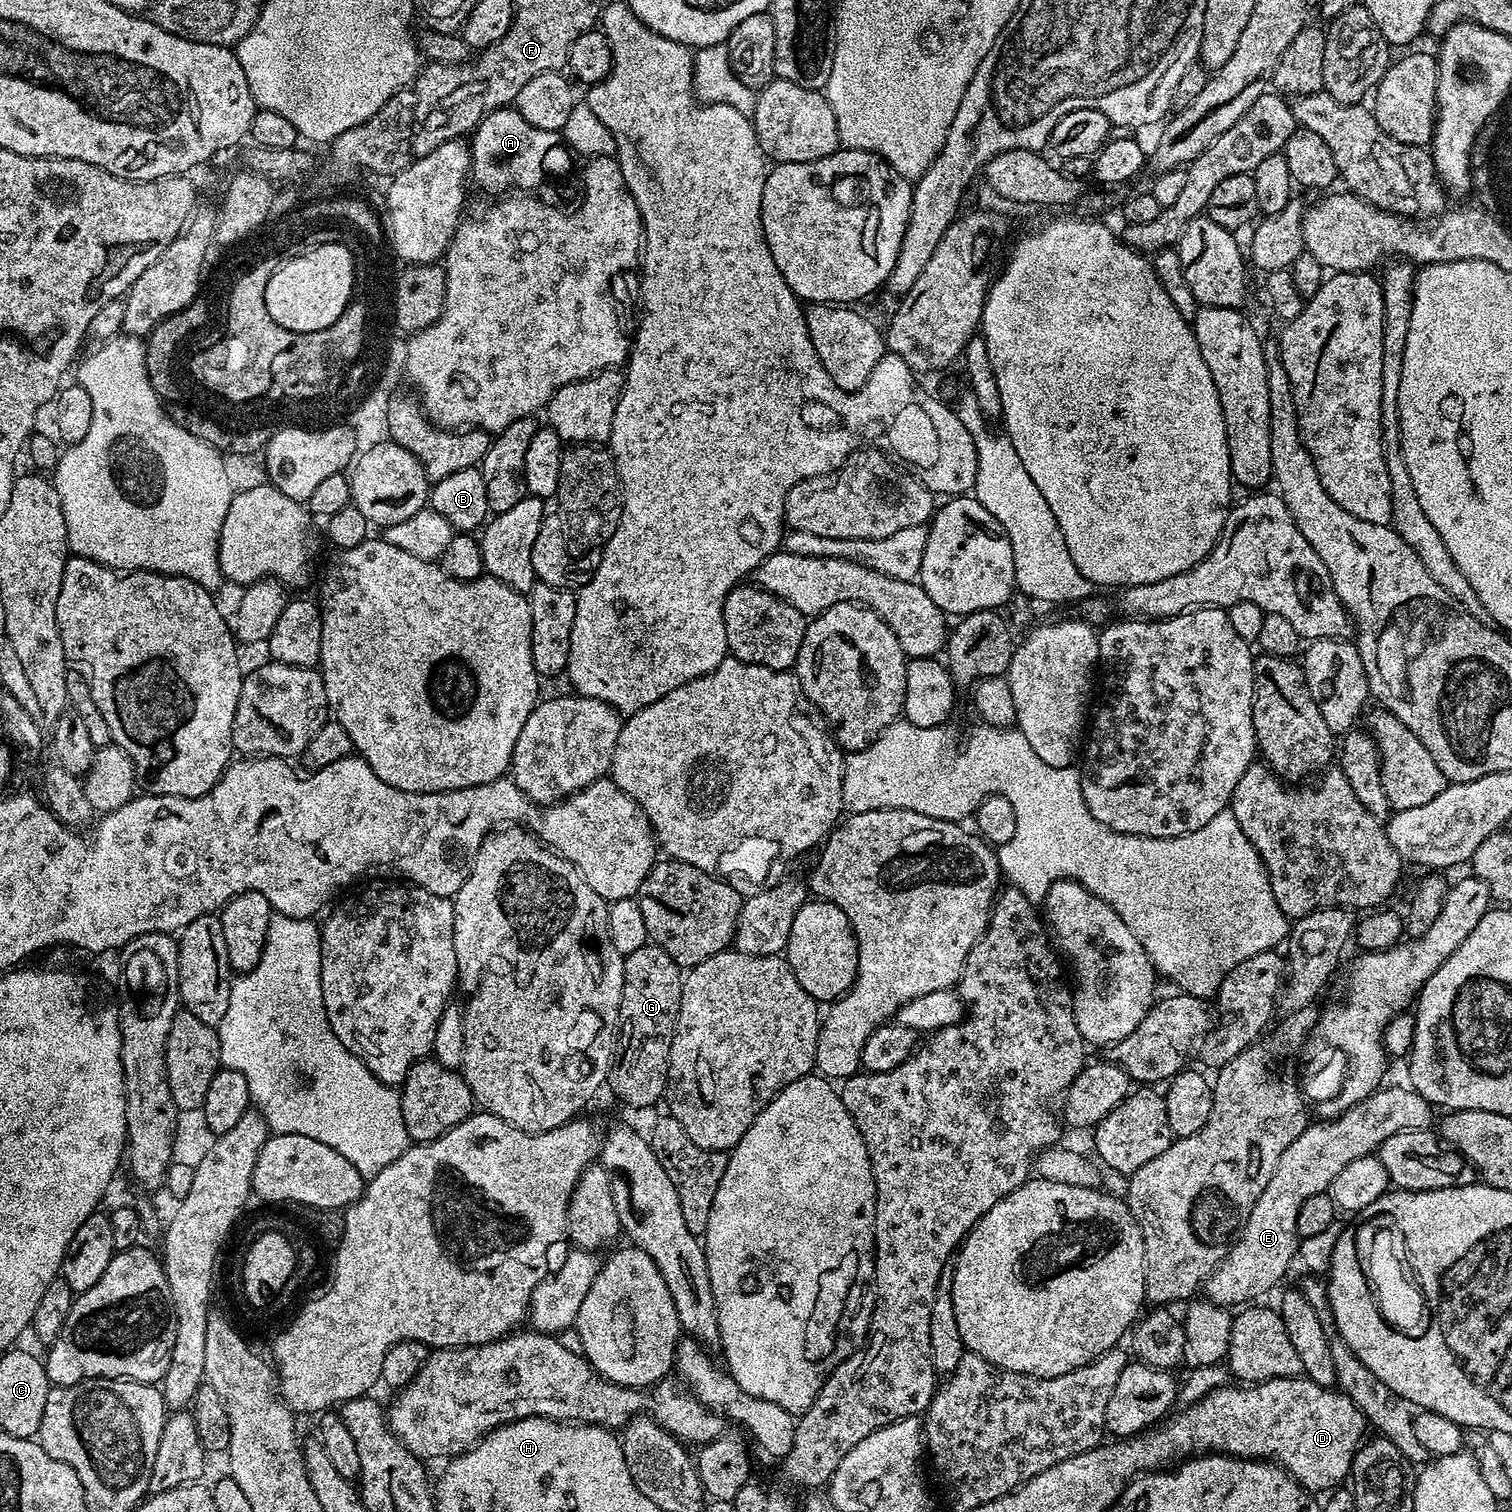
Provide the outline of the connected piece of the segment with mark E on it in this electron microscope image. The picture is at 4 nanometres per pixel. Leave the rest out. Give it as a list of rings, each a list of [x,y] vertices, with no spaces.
[[[1384,1086],[1373,1092],[1371,1096],[1367,1096],[1362,1102],[1350,1106],[1343,1115],[1329,1119],[1327,1122],[1320,1122],[1324,1124],[1313,1123],[1305,1128],[1304,1133],[1294,1138],[1294,1142],[1290,1142],[1290,1146],[1286,1146],[1286,1150],[1278,1158],[1274,1172],[1270,1174],[1270,1182],[1266,1182],[1262,1194],[1249,1210],[1242,1225],[1242,1231],[1231,1241],[1227,1255],[1223,1257],[1221,1263],[1205,1279],[1202,1286],[1203,1292],[1204,1290],[1206,1292],[1205,1297],[1218,1306],[1228,1308],[1231,1307],[1230,1304],[1240,1306],[1255,1301],[1252,1299],[1272,1289],[1287,1274],[1288,1263],[1297,1259],[1296,1223],[1302,1204],[1319,1192],[1327,1193],[1338,1178],[1338,1174],[1345,1170],[1348,1163],[1363,1156],[1373,1155],[1380,1144],[1386,1142],[1386,1138],[1399,1132],[1427,1129],[1431,1125],[1428,1123],[1432,1120],[1432,1111],[1434,1111],[1433,1105],[1422,1099],[1411,1087],[1387,1088]]]

